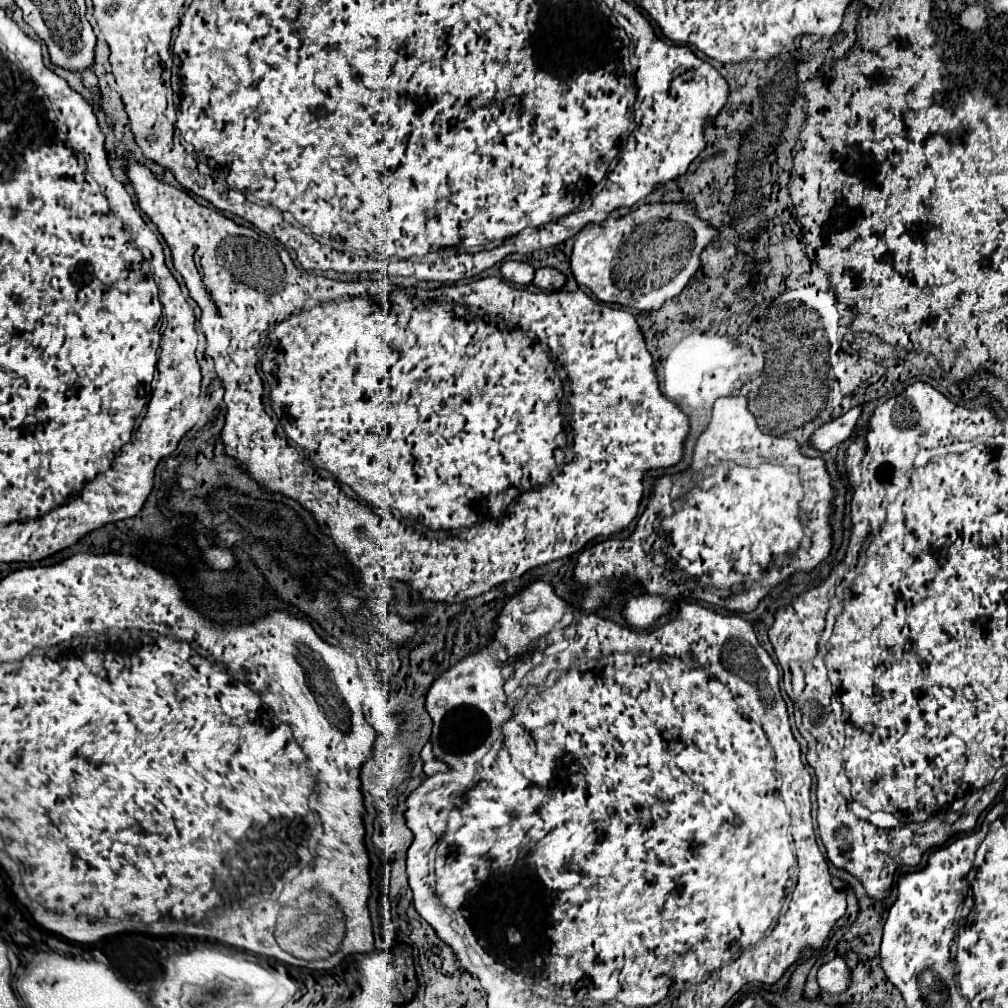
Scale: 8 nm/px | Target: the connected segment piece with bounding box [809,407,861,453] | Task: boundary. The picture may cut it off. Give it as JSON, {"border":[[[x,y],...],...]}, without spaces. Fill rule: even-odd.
{"border":[[[853,407],[851,411],[847,411],[845,415],[837,417],[835,421],[825,423],[823,427],[819,427],[819,429],[809,437],[811,447],[817,449],[817,451],[821,451],[821,453],[827,453],[833,445],[843,443],[845,439],[851,437],[859,415],[861,415],[861,407]]]}

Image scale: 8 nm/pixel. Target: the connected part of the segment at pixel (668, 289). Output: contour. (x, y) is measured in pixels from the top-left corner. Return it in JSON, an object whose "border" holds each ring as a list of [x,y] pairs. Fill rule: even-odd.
{"border":[[[667,203],[667,205],[641,205],[637,211],[621,217],[619,221],[605,221],[601,225],[589,225],[575,237],[575,247],[571,255],[571,271],[581,287],[591,289],[591,293],[609,305],[631,307],[639,311],[659,309],[667,299],[677,297],[689,279],[699,269],[701,251],[719,233],[695,215],[693,205]]]}

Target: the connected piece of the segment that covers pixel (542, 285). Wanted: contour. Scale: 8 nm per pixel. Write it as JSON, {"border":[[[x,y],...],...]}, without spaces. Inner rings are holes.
{"border":[[[543,267],[543,269],[537,269],[533,285],[543,291],[555,291],[555,289],[561,289],[565,285],[565,281],[567,281],[567,277],[561,271],[557,271],[553,267]]]}

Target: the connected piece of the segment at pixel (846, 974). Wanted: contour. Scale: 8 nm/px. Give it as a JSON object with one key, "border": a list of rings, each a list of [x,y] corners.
{"border":[[[835,957],[833,961],[821,965],[817,975],[821,989],[831,995],[843,993],[849,987],[849,977],[851,977],[851,971],[841,957]]]}

